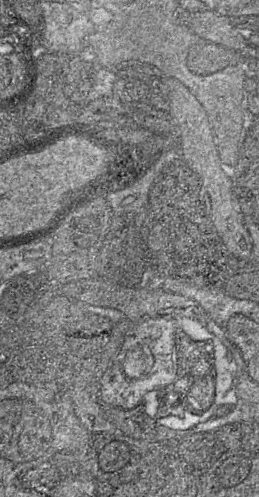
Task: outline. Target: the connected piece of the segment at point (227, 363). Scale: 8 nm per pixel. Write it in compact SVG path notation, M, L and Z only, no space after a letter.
M213 338L208 343L213 347L212 368L215 378L215 397L206 411L203 408L197 410L196 414L207 414L211 411L213 418L220 418L230 413L235 407L235 364L231 353L219 339Z

